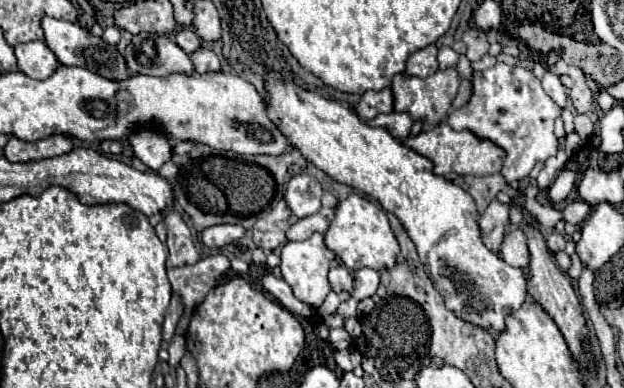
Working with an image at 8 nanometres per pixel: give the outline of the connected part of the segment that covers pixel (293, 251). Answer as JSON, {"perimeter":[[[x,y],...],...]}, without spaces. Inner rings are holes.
{"perimeter":[[[318,232],[302,242],[286,242],[282,246],[282,262],[280,262],[282,278],[292,286],[294,296],[312,308],[320,308],[326,294],[330,292],[328,272],[333,260],[327,258],[327,249],[326,244],[324,244],[324,236]]]}

